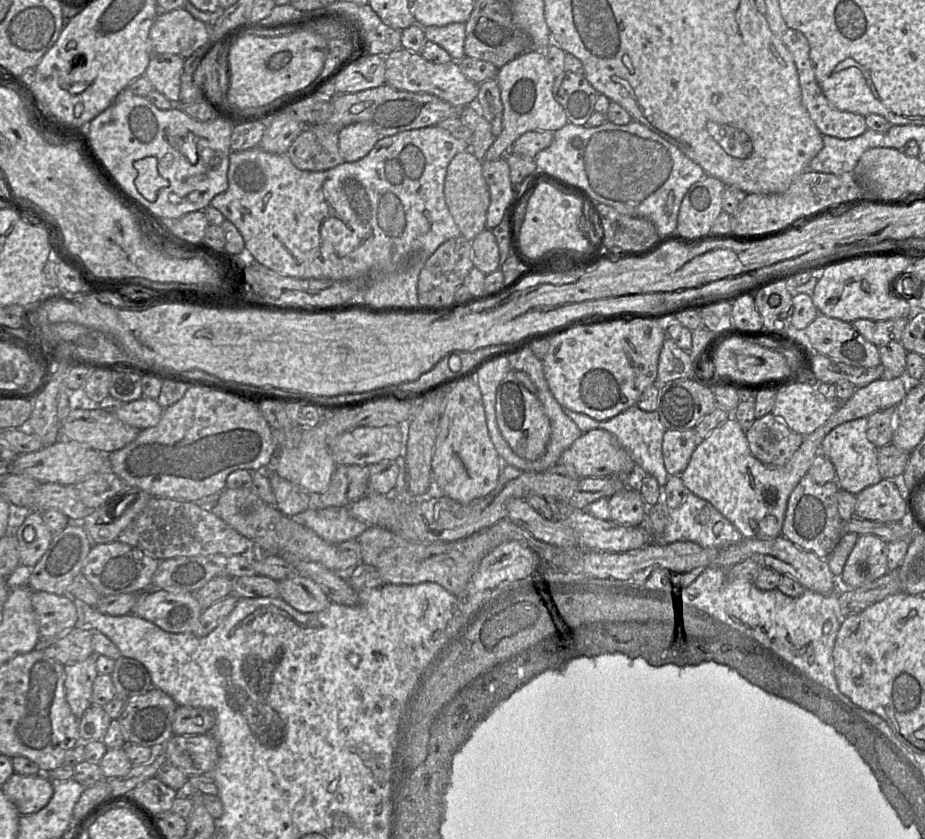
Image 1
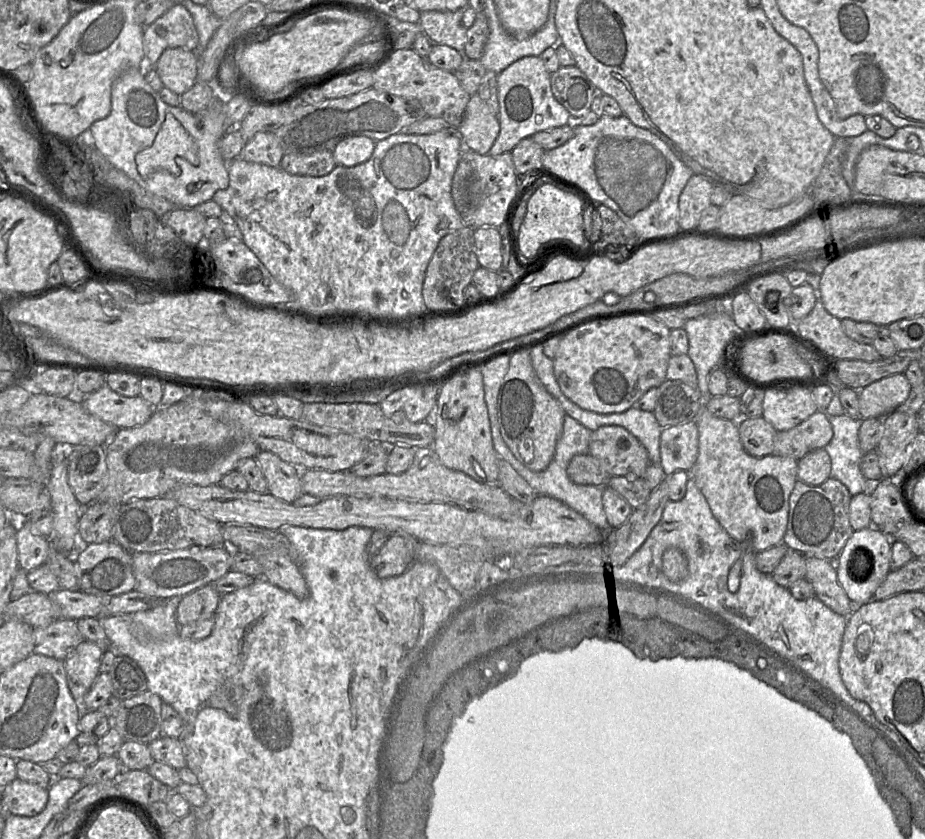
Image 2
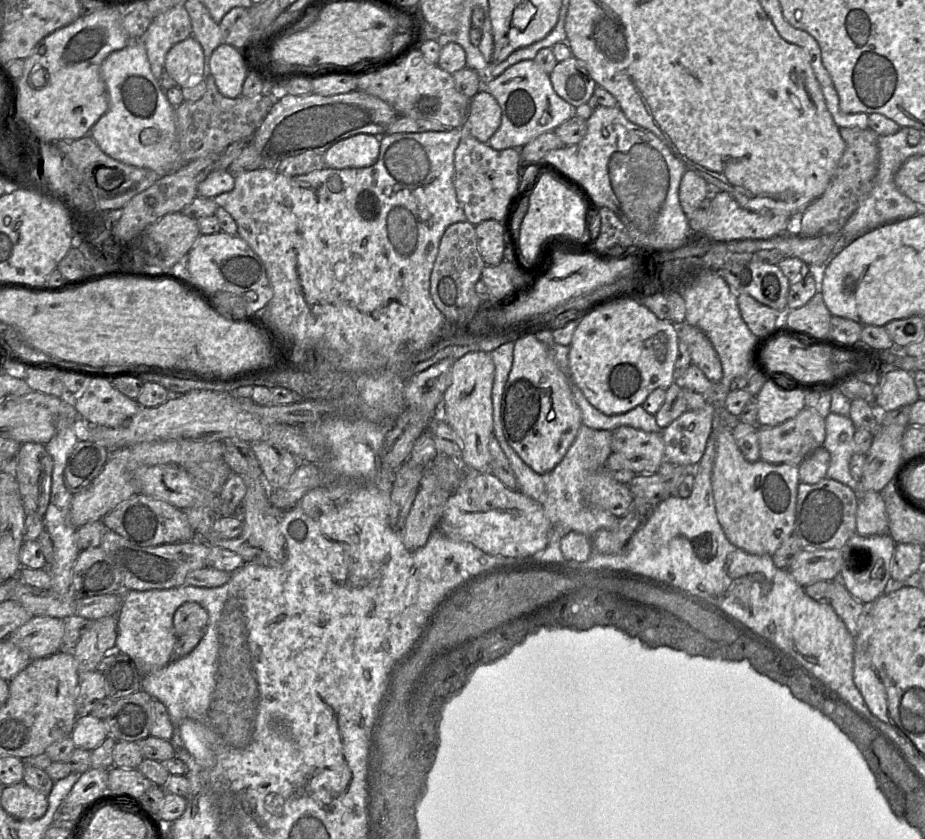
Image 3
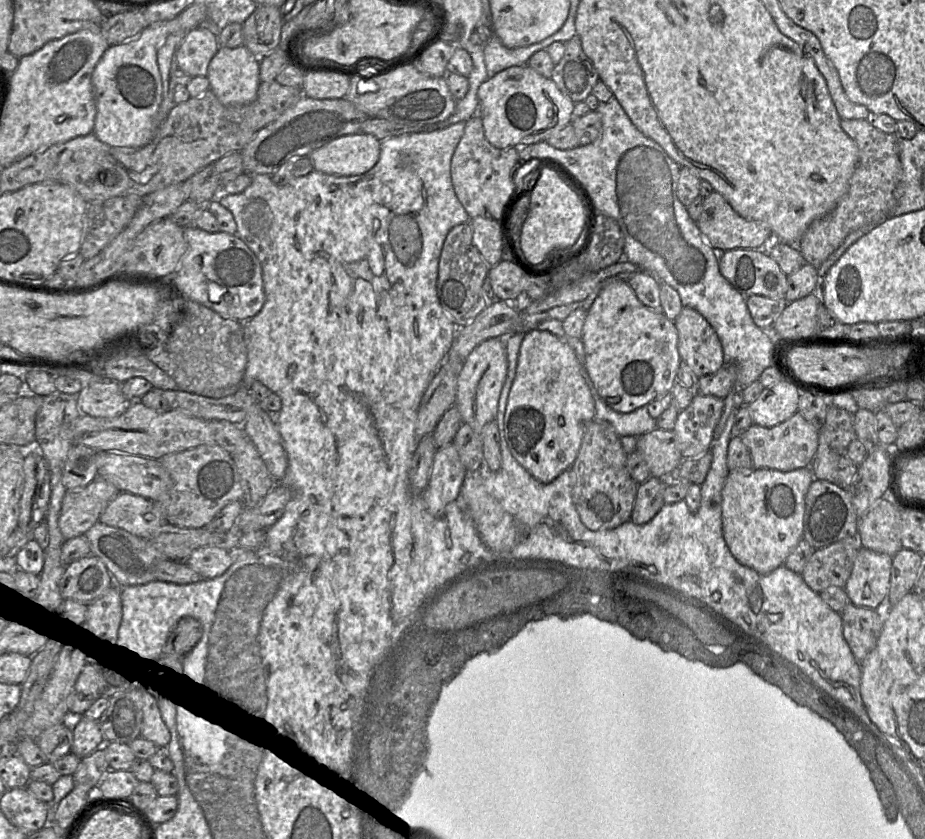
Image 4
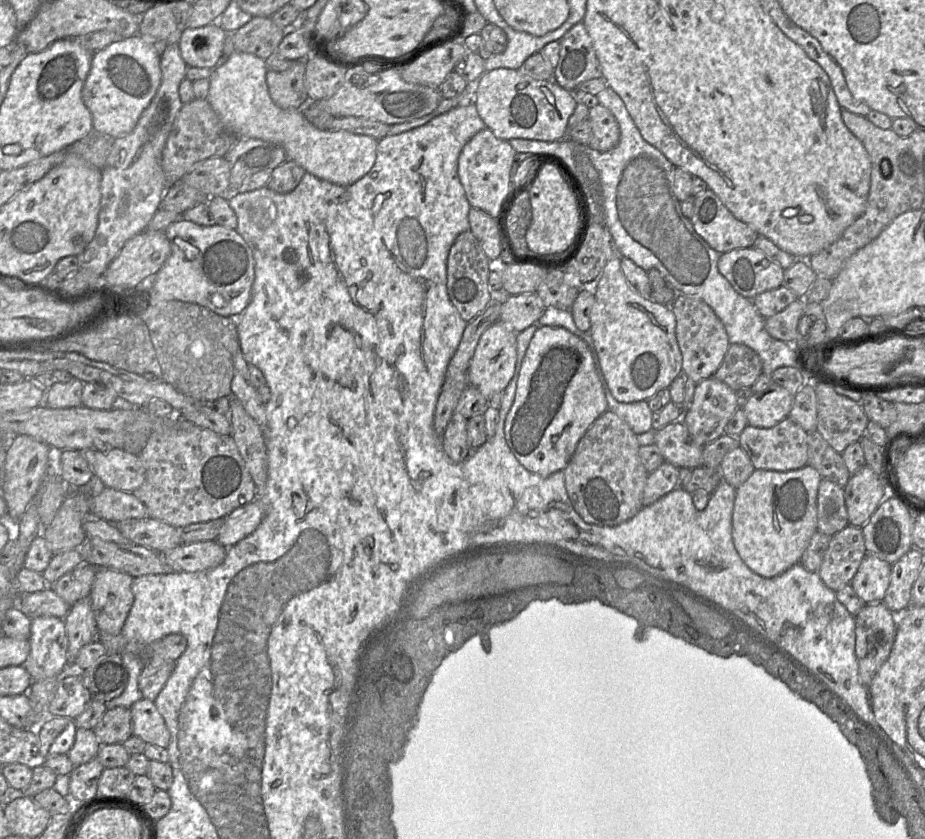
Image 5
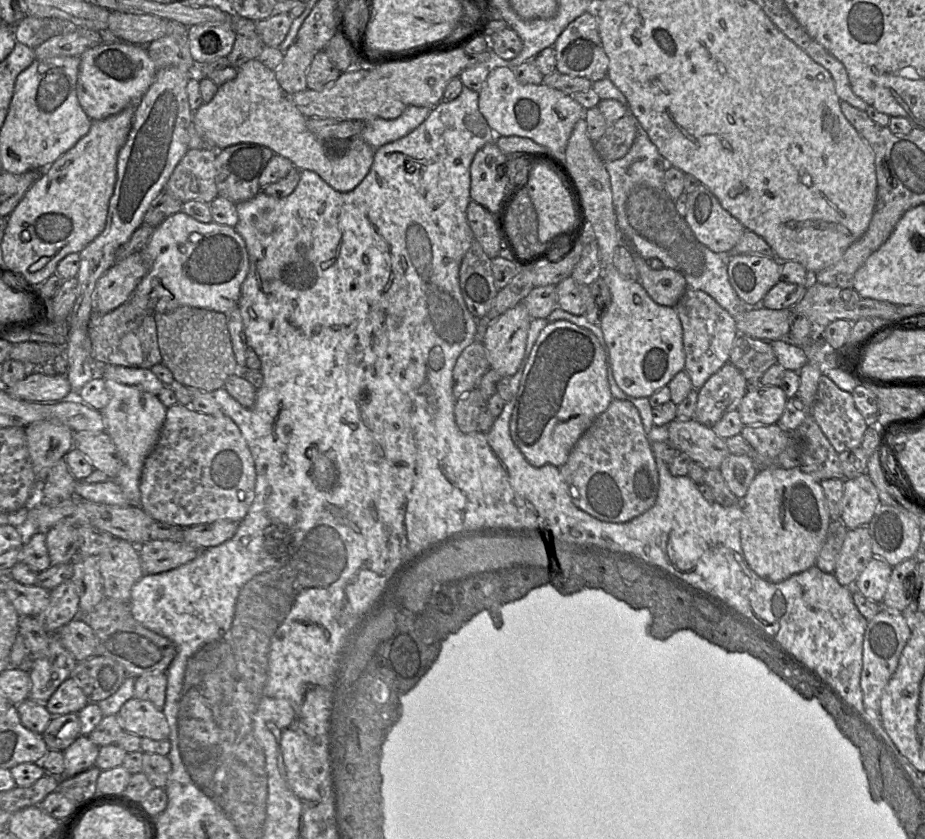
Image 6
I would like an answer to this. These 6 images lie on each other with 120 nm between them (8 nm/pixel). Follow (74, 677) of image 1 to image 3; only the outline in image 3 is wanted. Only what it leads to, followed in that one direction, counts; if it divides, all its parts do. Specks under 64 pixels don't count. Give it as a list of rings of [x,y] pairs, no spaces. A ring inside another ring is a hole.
[[[117,615],[91,621],[89,629],[71,650],[79,675],[95,671],[106,651],[115,646],[116,638]]]

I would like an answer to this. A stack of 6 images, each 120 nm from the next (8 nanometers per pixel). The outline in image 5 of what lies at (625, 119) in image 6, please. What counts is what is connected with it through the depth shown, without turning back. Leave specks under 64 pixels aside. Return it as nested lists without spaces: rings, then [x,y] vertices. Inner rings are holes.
[[[597,104],[589,109],[588,118],[591,126],[591,140],[588,147],[599,152],[607,152],[619,142],[619,126],[613,114]]]

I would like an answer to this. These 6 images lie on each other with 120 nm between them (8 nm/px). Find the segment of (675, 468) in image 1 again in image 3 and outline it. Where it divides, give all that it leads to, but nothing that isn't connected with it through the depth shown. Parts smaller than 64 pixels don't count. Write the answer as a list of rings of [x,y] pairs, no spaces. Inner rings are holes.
[[[706,402],[699,410],[687,410],[661,430],[665,459],[674,465],[697,465],[712,432],[714,409]]]

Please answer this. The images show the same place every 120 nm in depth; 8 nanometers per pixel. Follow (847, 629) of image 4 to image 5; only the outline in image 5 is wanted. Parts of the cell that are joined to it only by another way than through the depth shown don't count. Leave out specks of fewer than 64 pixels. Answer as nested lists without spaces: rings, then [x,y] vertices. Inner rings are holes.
[[[884,602],[865,605],[855,616],[855,653],[859,677],[869,687],[874,676],[889,657],[893,647],[897,625]]]

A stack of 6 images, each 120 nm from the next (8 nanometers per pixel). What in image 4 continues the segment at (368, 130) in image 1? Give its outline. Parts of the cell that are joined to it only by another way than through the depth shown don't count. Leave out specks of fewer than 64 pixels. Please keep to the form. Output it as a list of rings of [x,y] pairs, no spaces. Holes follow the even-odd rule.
[[[358,132],[340,136],[309,155],[314,170],[328,175],[354,176],[375,166],[380,157],[380,140]]]

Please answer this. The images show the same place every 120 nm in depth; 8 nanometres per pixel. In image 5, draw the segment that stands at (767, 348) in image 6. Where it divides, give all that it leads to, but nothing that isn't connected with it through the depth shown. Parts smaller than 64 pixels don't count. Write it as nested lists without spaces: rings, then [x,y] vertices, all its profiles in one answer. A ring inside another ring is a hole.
[[[730,343],[723,361],[712,377],[737,391],[751,387],[760,374],[762,361],[759,355],[744,344]]]

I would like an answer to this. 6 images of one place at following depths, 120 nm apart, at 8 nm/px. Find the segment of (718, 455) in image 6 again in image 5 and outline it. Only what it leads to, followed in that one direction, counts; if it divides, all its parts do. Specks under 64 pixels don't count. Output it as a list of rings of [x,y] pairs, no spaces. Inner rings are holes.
[[[681,419],[655,431],[654,444],[660,450],[665,462],[676,467],[693,469],[703,465],[703,447],[693,444],[688,429]]]

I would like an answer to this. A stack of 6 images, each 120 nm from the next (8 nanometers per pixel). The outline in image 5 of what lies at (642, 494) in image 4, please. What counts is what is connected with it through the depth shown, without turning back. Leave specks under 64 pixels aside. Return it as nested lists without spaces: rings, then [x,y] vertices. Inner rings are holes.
[[[664,462],[648,474],[642,496],[643,507],[653,504],[676,487],[681,487],[679,484],[679,468]]]

